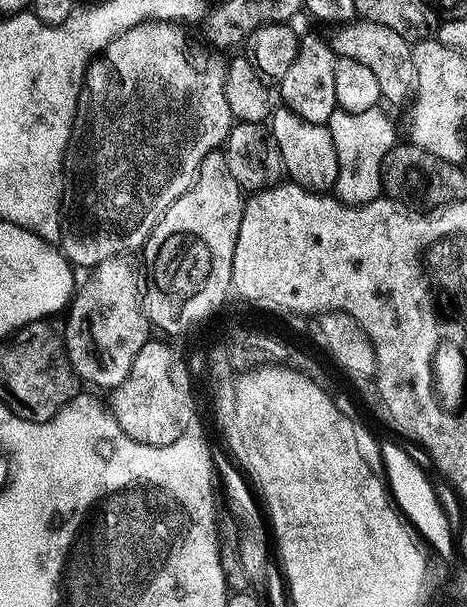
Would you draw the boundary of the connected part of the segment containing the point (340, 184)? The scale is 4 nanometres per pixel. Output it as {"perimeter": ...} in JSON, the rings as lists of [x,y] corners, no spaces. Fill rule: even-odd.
{"perimeter":[[[341,107],[334,110],[328,122],[330,144],[336,147],[338,177],[334,181],[333,192],[339,201],[350,205],[363,205],[379,200],[383,196],[382,161],[396,144],[394,121],[382,107],[349,113]]]}

